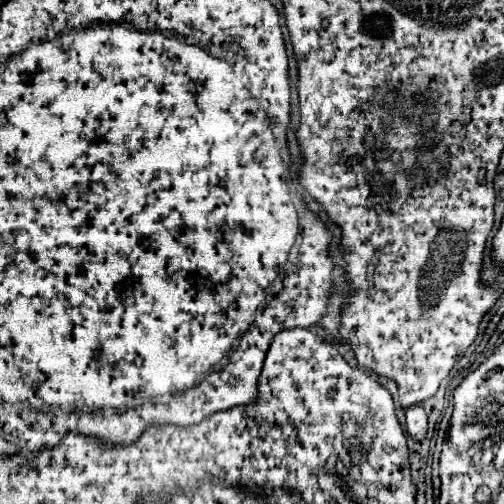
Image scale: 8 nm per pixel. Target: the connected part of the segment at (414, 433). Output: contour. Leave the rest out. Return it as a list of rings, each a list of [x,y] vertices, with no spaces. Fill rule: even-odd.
[[[420,404],[406,408],[406,430],[408,430],[408,436],[416,442],[420,442],[426,436],[428,418],[426,418],[426,412]]]

